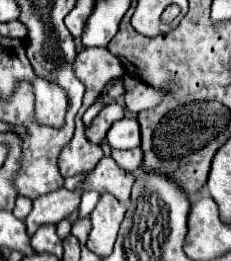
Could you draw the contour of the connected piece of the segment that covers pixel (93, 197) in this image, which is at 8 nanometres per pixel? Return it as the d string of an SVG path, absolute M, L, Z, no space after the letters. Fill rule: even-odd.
M88 191L84 193L81 197L78 218L83 219L88 217L88 215L92 213L94 207L96 207L96 203L98 203L99 198L100 194L96 191Z

